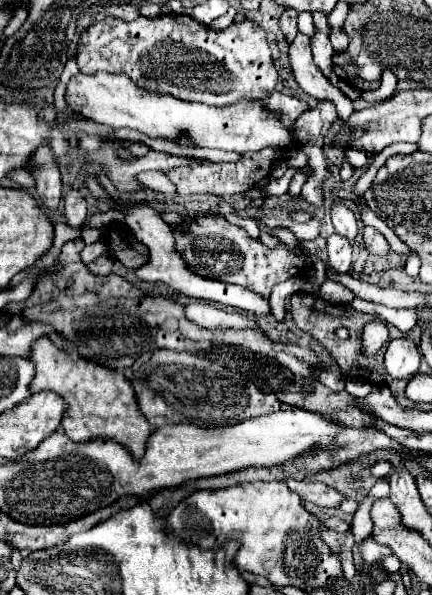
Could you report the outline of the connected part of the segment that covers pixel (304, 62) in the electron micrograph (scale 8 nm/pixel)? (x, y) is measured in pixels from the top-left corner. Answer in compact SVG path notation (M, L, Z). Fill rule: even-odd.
M301 32L295 36L295 40L289 46L289 64L291 64L291 70L295 74L295 80L303 88L303 92L307 92L309 96L317 98L319 102L335 104L337 114L341 118L349 118L355 112L353 102L339 88L335 88L321 74L321 70L313 64L309 36L305 36Z

